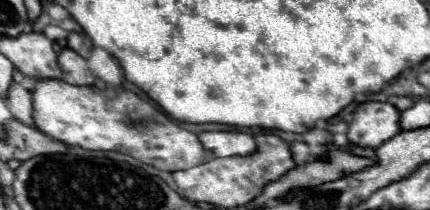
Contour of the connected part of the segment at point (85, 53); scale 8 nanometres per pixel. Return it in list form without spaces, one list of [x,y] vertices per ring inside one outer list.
[[[70,33],[70,35],[68,35],[68,47],[70,47],[72,51],[76,51],[78,55],[82,55],[84,59],[90,57],[90,49],[86,47],[84,39],[82,39],[78,33]]]

